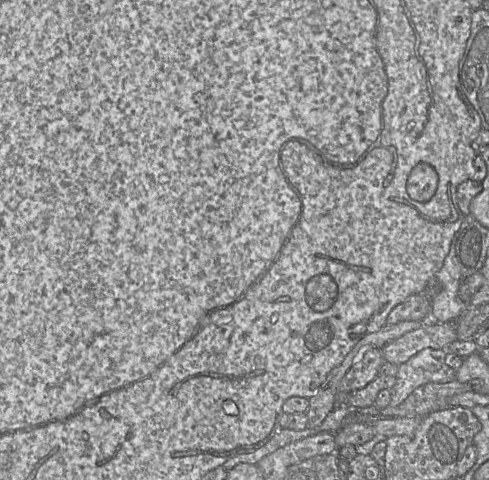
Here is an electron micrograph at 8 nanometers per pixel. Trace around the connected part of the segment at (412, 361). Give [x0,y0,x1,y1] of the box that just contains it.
[390,348,456,406]

